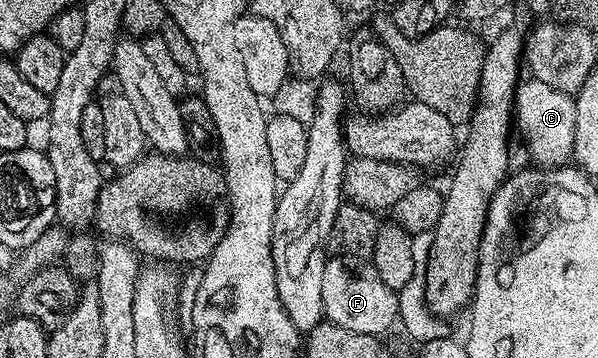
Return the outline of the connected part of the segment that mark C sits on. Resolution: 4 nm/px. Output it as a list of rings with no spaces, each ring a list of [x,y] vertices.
[[[528,77],[516,88],[514,104],[514,123],[524,134],[524,143],[528,146],[528,155],[540,169],[563,167],[573,158],[572,146],[574,121],[576,120],[576,101],[564,91],[546,85],[546,81]]]

